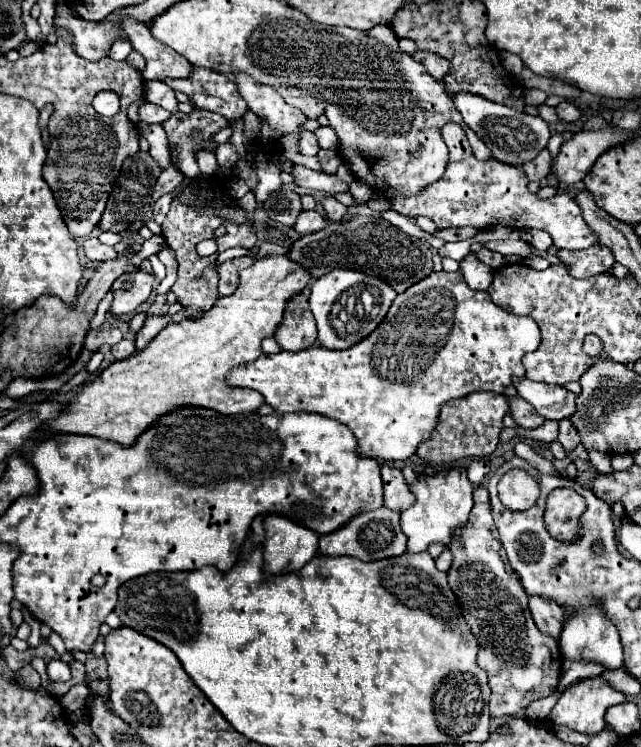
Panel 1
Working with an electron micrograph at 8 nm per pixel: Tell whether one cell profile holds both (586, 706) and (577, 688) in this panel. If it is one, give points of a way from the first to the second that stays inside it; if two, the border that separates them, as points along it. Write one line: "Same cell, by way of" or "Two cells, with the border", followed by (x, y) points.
Same cell, by way of (586, 695)

